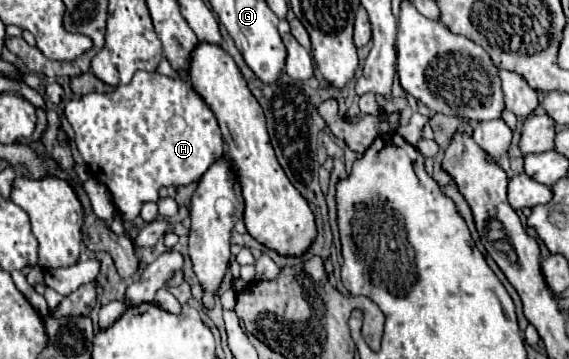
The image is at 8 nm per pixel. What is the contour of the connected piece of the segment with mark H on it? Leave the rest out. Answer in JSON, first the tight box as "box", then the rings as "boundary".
{"box":[65,72,223,222],"boundary":[[[137,72],[129,84],[117,86],[109,94],[87,94],[79,100],[69,100],[65,116],[69,124],[73,124],[77,150],[89,166],[91,176],[109,188],[121,222],[133,222],[141,212],[141,204],[157,200],[161,186],[185,186],[197,182],[223,154],[223,138],[213,112],[183,78]]]}

